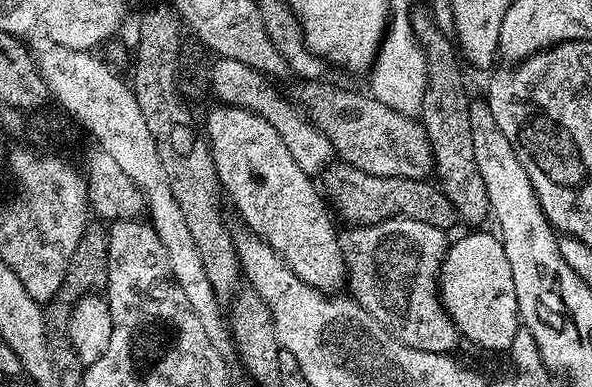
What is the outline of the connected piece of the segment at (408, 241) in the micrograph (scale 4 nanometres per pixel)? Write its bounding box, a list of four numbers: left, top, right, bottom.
[339,219,461,355]

